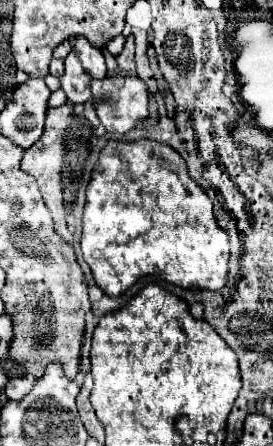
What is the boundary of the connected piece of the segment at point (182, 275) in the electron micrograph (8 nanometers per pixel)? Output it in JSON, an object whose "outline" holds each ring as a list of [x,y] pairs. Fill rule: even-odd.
{"outline":[[[110,140],[103,152],[99,153],[97,164],[91,176],[91,182],[87,186],[87,204],[85,204],[85,214],[83,214],[83,238],[81,238],[81,250],[83,250],[83,258],[89,264],[93,278],[97,282],[97,286],[107,294],[107,296],[121,296],[125,294],[137,280],[145,278],[145,276],[157,276],[163,278],[179,288],[197,288],[197,290],[221,290],[227,284],[227,272],[229,272],[229,238],[225,236],[225,230],[217,224],[215,216],[213,216],[213,202],[207,198],[207,194],[203,192],[203,188],[199,188],[189,176],[187,176],[187,166],[185,160],[179,156],[179,152],[175,152],[171,146],[167,144],[159,144],[153,140],[139,140],[139,142],[119,142]]]}

